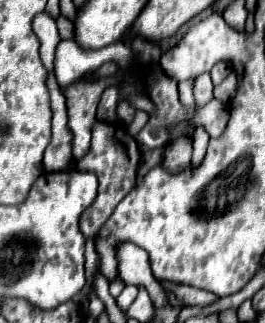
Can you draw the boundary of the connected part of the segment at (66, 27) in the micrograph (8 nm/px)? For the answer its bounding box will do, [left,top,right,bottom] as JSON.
[58,17,74,39]

